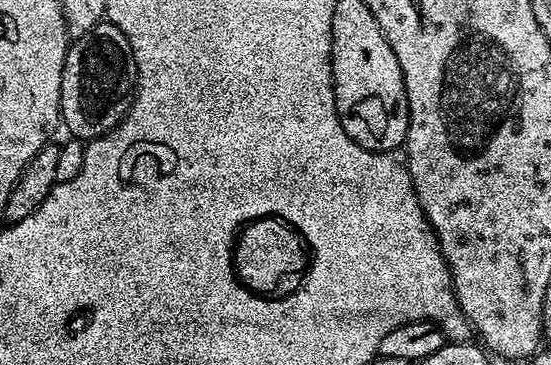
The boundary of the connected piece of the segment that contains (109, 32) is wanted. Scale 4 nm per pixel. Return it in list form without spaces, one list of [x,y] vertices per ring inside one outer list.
[[[101,22],[85,36],[73,39],[62,70],[60,119],[63,127],[68,127],[71,135],[81,142],[105,136],[127,114],[130,103],[129,89],[127,92],[120,88],[116,80],[132,82],[135,78],[134,54],[130,50],[130,42],[126,42],[126,34],[122,34],[118,26]]]

